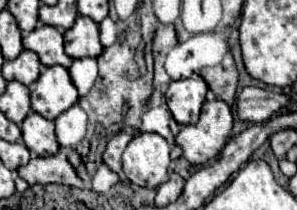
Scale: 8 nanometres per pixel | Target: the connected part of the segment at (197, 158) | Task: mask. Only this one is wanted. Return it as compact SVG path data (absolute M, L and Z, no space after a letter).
M219 99L205 101L199 121L181 127L175 141L191 165L203 165L219 155L223 145L229 141L231 129L233 113L229 105Z

